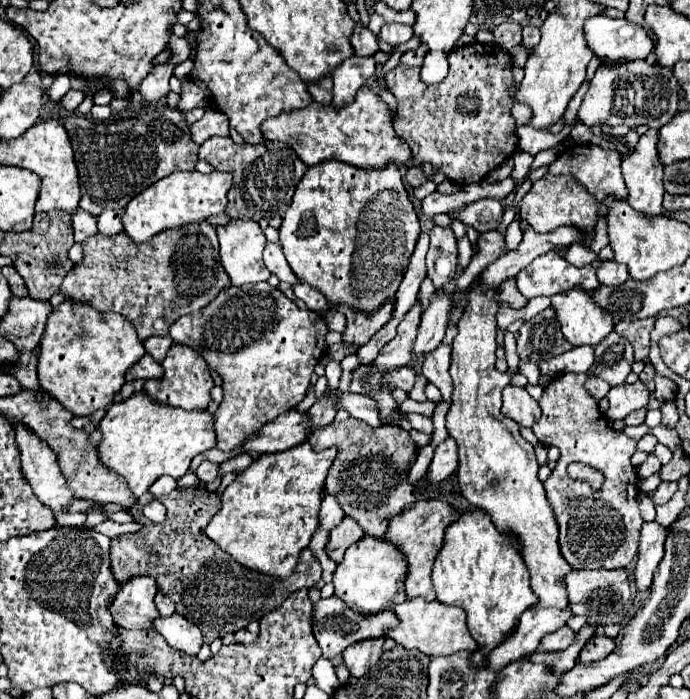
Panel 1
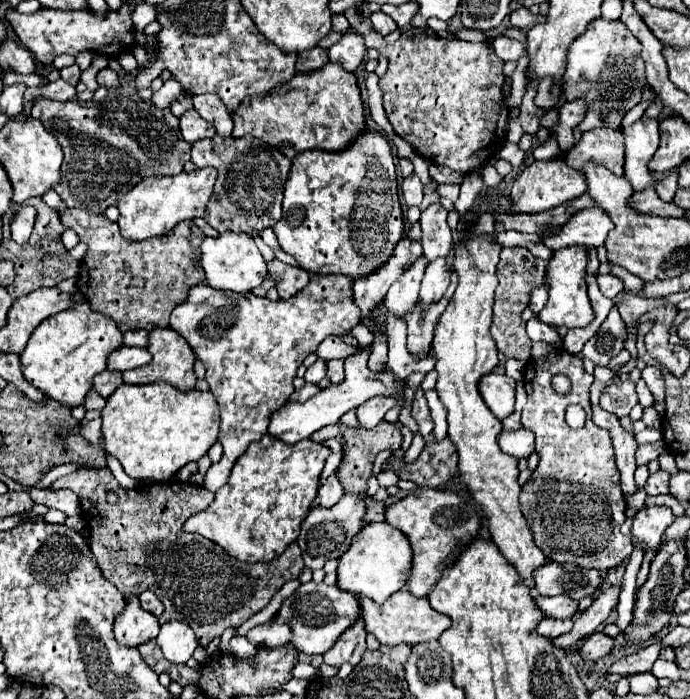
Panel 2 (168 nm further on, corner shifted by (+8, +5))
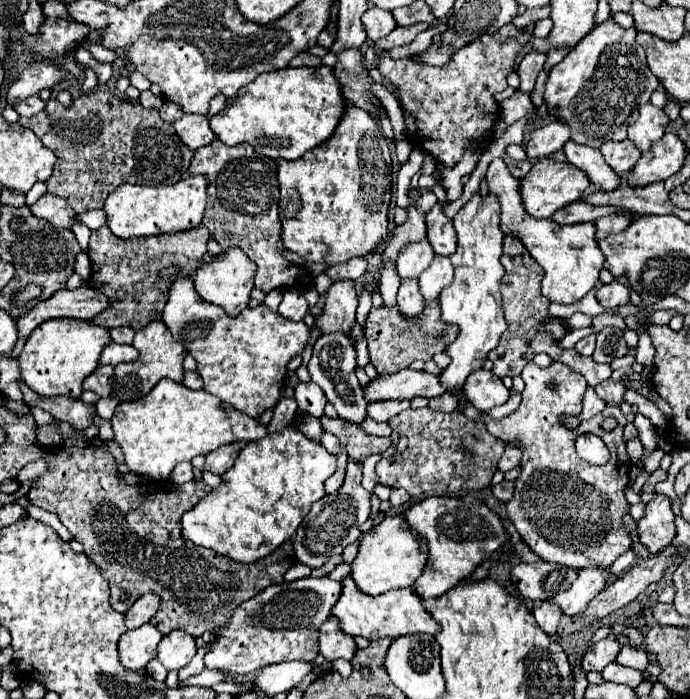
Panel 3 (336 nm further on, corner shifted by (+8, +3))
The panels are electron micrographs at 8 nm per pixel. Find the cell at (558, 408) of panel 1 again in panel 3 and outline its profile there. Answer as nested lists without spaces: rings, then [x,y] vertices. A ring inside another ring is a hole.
[[[534,360],[526,364],[520,376],[526,382],[526,388],[518,410],[502,420],[482,418],[492,436],[498,436],[504,442],[520,442],[522,446],[522,474],[516,480],[514,498],[506,504],[508,518],[514,522],[530,550],[542,560],[578,570],[586,566],[608,568],[632,546],[622,524],[622,514],[628,510],[624,488],[630,470],[626,440],[622,436],[626,416],[620,408],[604,408],[592,420],[582,420],[578,428],[566,428],[562,416],[578,416],[582,412],[582,400],[588,388],[584,376],[562,362],[540,368]],[[608,416],[618,420],[618,426],[610,432],[602,428],[602,422]],[[588,432],[600,436],[610,450],[610,460],[602,466],[580,460],[574,450],[574,440]]]

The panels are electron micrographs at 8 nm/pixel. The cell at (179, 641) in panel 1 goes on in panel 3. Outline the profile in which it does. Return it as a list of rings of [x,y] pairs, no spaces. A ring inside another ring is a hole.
[[[182,630],[166,634],[158,644],[158,660],[166,666],[166,670],[180,670],[194,658],[194,654],[194,638]]]

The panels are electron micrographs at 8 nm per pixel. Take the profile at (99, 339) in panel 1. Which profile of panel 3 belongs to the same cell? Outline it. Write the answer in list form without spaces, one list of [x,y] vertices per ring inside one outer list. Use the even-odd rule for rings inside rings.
[[[48,320],[40,324],[24,344],[18,358],[22,380],[42,396],[80,398],[84,378],[100,364],[100,354],[112,338],[106,328],[86,320]]]

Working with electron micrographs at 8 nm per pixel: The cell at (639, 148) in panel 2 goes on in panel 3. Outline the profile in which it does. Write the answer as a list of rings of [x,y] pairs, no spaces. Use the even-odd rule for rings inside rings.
[[[648,102],[640,108],[636,122],[628,128],[628,138],[636,144],[636,148],[640,152],[648,152],[652,142],[660,140],[664,136],[668,122],[670,122],[670,118],[664,114],[664,110],[652,106]]]

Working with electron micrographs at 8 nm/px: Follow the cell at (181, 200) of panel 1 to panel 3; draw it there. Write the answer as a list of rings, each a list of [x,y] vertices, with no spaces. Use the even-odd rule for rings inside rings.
[[[190,176],[186,180],[180,180],[170,186],[132,186],[124,184],[122,188],[116,188],[104,204],[104,212],[108,216],[106,224],[118,238],[134,238],[134,236],[152,236],[152,234],[168,234],[168,232],[182,232],[196,228],[202,222],[206,208],[206,176]]]

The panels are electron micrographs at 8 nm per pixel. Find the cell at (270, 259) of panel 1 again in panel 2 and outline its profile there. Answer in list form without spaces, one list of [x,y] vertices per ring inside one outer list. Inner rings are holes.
[[[280,260],[268,262],[268,272],[276,276],[276,282],[278,282],[276,288],[278,288],[278,294],[282,300],[296,296],[310,282],[310,274],[306,270],[290,268],[288,264],[282,264]]]

